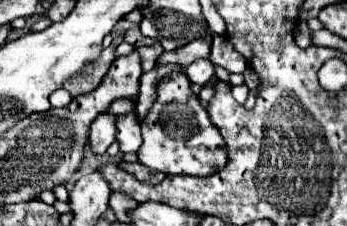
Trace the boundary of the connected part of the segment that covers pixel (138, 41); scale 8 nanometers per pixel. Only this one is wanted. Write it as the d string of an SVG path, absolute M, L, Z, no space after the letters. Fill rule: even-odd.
M133 26L133 28L129 28L129 30L125 32L125 42L129 42L129 44L135 46L135 48L139 48L139 46L151 46L155 40L143 36L141 30L139 30L139 26Z

